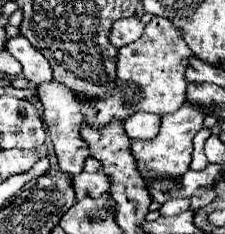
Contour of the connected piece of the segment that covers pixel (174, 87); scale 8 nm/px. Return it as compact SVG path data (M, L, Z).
M155 16L145 26L145 32L137 42L119 48L117 80L115 80L115 88L111 94L89 100L89 98L77 96L71 88L61 86L61 82L57 80L37 86L39 100L45 110L43 112L45 128L47 128L47 134L51 136L59 168L69 174L79 174L85 166L85 160L91 156L87 140L81 136L83 124L93 130L101 130L103 126L109 126L115 120L125 124L125 120L131 118L131 114L139 110L163 116L183 106L185 88L187 88L183 70L187 70L187 58L191 56L193 54L189 46L183 42L183 34L167 18Z

